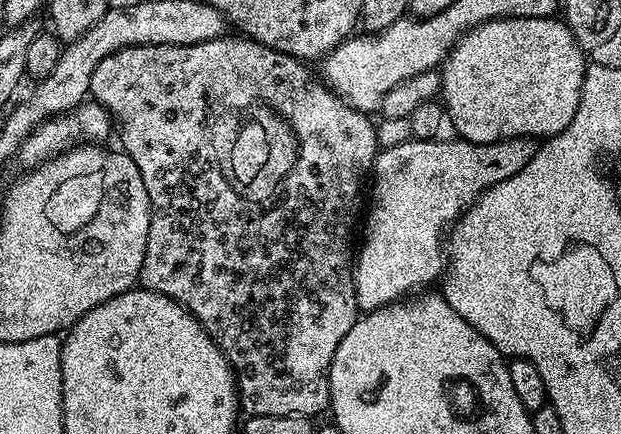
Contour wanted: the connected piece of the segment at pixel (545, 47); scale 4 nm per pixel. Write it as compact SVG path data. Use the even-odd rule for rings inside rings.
M495 18L467 30L448 51L440 70L440 94L447 121L466 142L502 142L506 138L547 140L574 120L582 96L586 57L564 20Z

